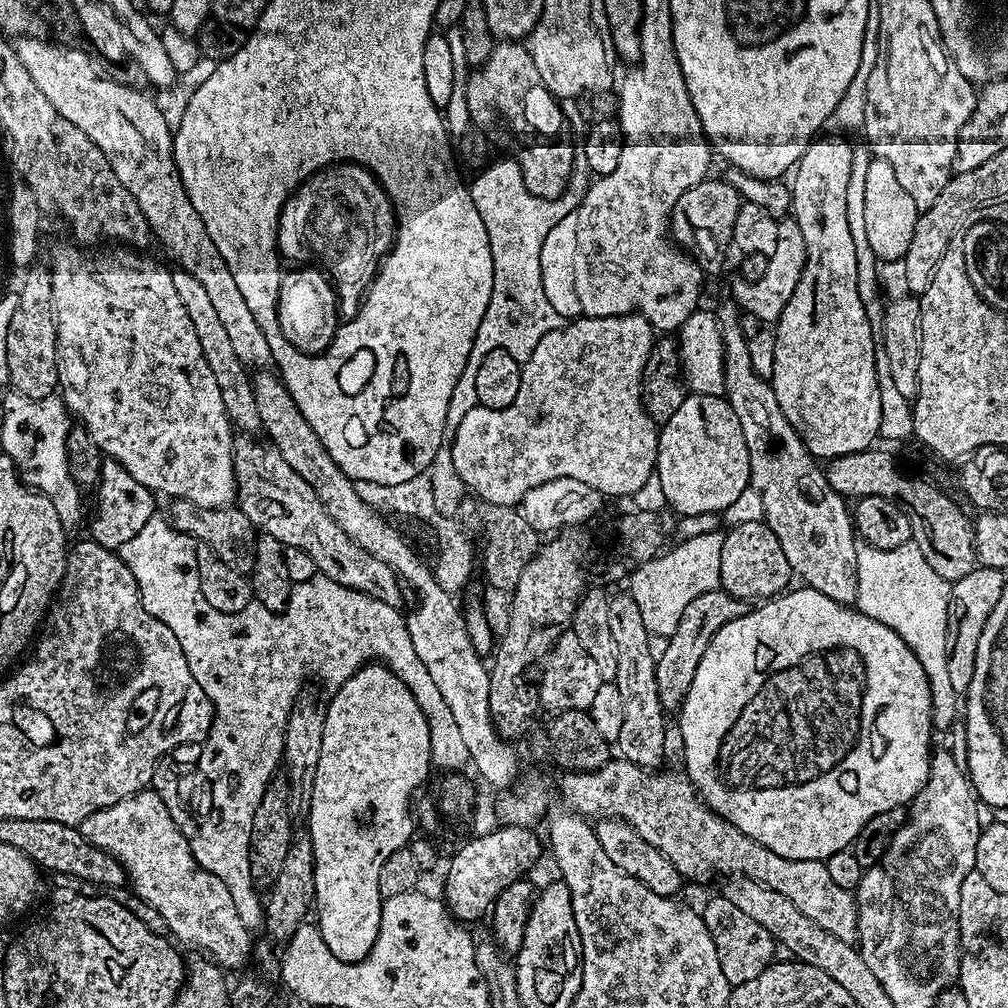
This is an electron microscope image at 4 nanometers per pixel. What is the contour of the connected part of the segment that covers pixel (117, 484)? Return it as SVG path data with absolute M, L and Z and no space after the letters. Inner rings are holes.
M111 458L101 459L100 479L94 491L96 513L92 516L90 536L104 548L119 550L123 544L130 542L130 538L134 538L134 534L138 534L138 530L142 530L142 526L146 526L146 522L150 522L150 518L157 511L157 497L153 491L129 474L122 462Z

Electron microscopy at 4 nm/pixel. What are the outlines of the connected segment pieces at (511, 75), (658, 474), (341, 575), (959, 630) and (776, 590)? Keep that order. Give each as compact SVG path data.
M520 42L497 43L488 61L469 71L465 88L475 131L484 135L493 149L501 148L505 157L518 162L526 188L547 200L562 195L578 163L578 148L572 145L563 107L542 82L542 74L538 74L527 47Z
M688 394L670 420L659 429L660 441L654 480L660 483L660 492L672 512L680 516L697 516L707 512L723 513L724 508L737 501L738 496L750 487L750 454L746 450L746 438L742 438L742 426L738 414L723 395Z
M240 434L232 442L233 473L236 480L236 506L242 510L260 532L270 534L285 548L300 549L314 562L317 571L339 585L366 593L392 608L403 607L404 592L402 582L396 571L380 558L375 558L369 551L356 542L332 518L321 504L308 482L288 462L278 454L271 443L252 434Z
M977 566L972 568L966 578L951 581L948 593L948 653L946 667L950 674L950 686L957 694L967 693L970 678L974 678L974 661L978 658L978 638L986 630L986 618L994 614L998 598L1006 587L1005 573L998 568Z
M765 521L744 522L724 535L721 557L721 589L740 599L768 600L781 595L791 584L794 573L779 545L778 536Z

